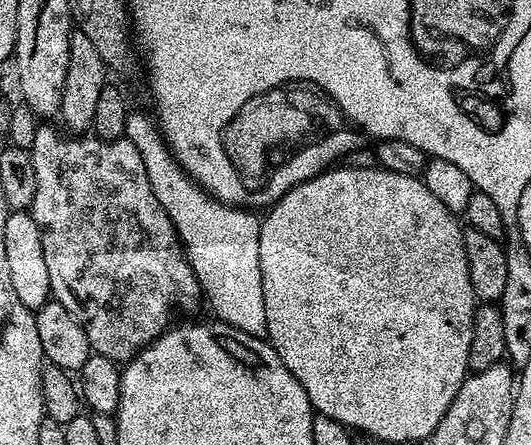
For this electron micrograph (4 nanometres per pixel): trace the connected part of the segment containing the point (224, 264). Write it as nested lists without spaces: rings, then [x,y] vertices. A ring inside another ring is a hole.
[[[132,110],[124,125],[125,137],[141,153],[141,161],[145,161],[145,173],[149,173],[149,185],[153,185],[153,193],[157,201],[165,209],[165,213],[173,221],[179,241],[183,244],[183,252],[191,262],[193,273],[199,282],[202,298],[211,306],[216,320],[233,329],[241,329],[241,333],[249,333],[258,339],[267,339],[267,322],[265,321],[265,293],[261,285],[261,257],[259,256],[260,220],[250,215],[250,210],[242,207],[230,207],[228,203],[220,203],[211,198],[199,184],[184,174],[175,156],[171,154],[165,135],[160,128],[141,112]]]

